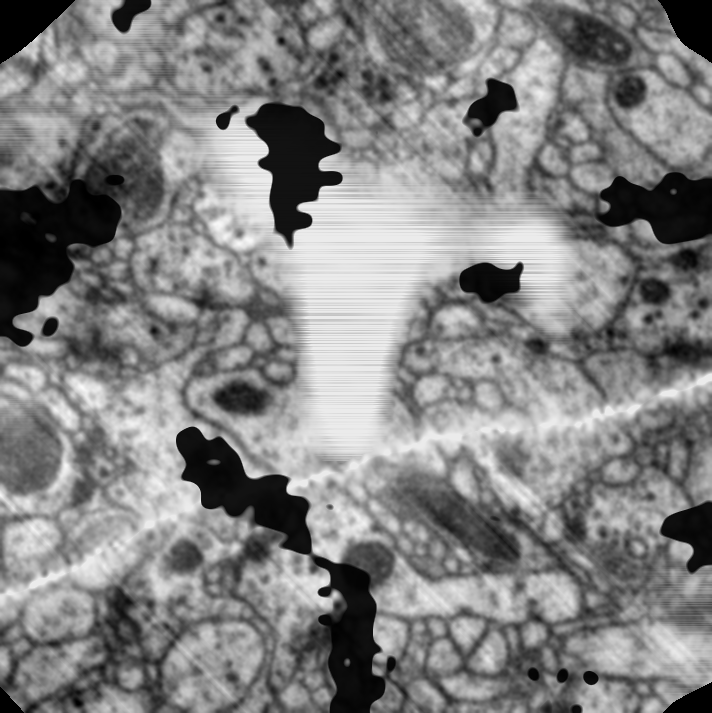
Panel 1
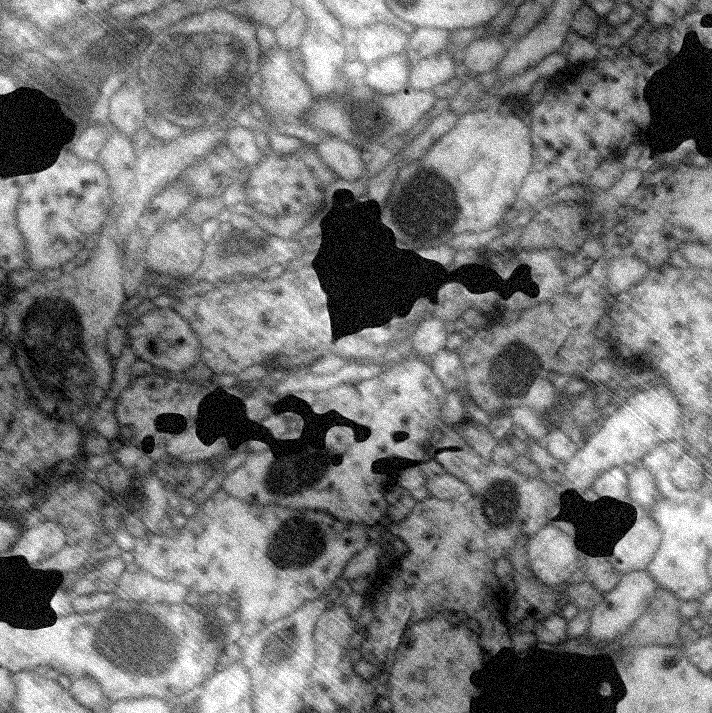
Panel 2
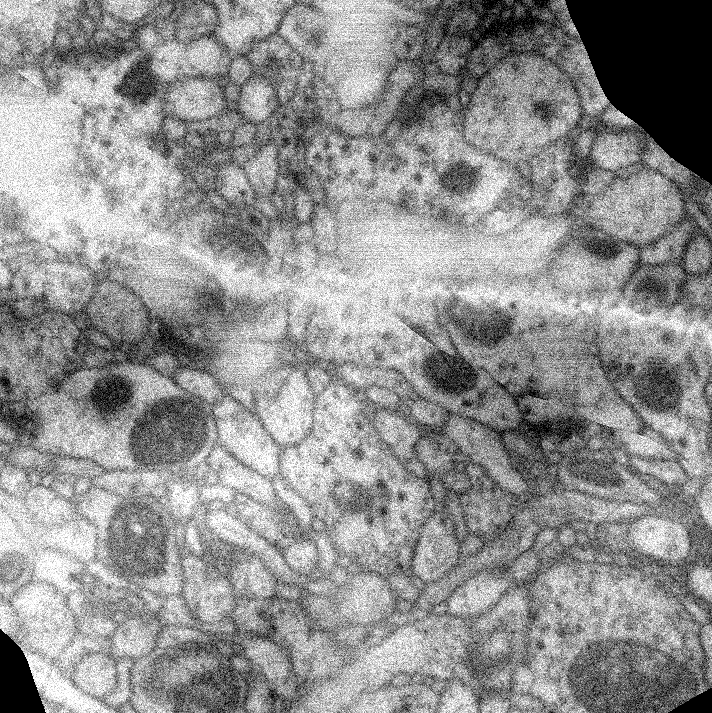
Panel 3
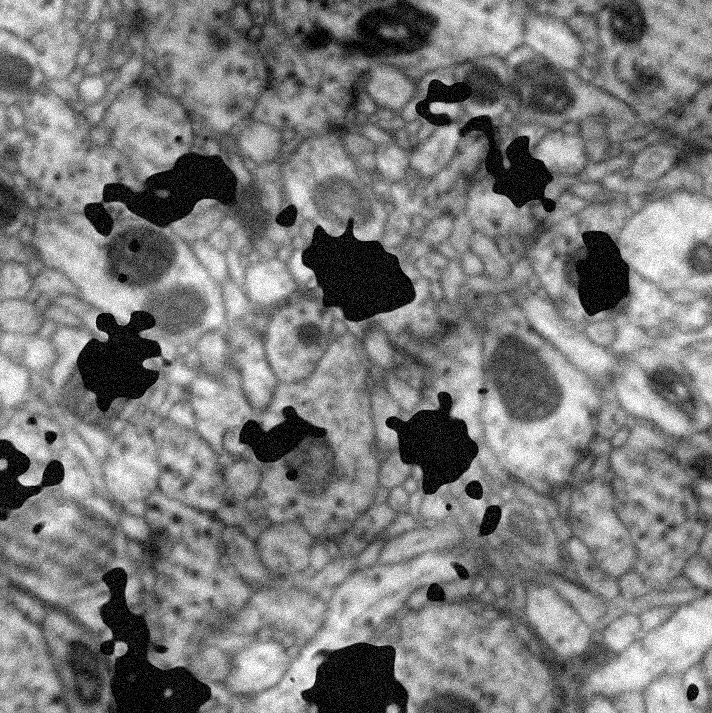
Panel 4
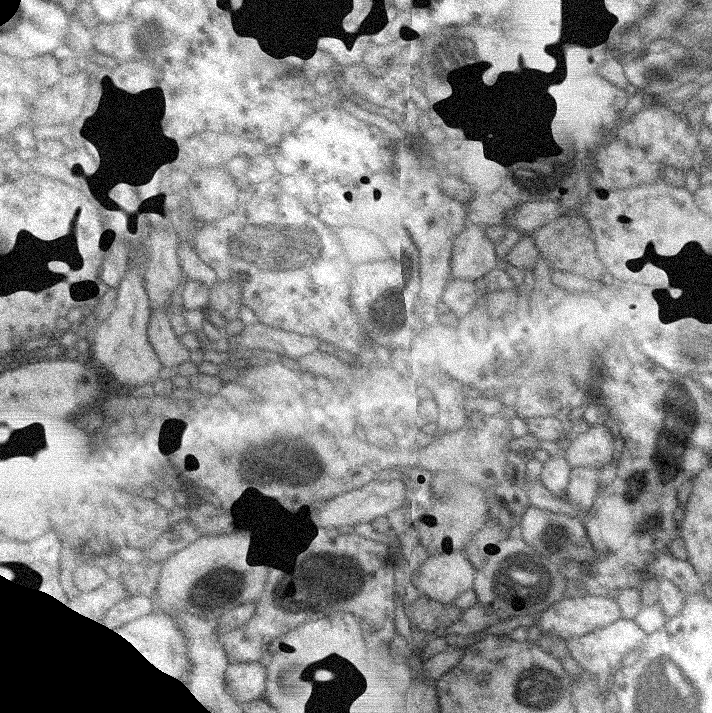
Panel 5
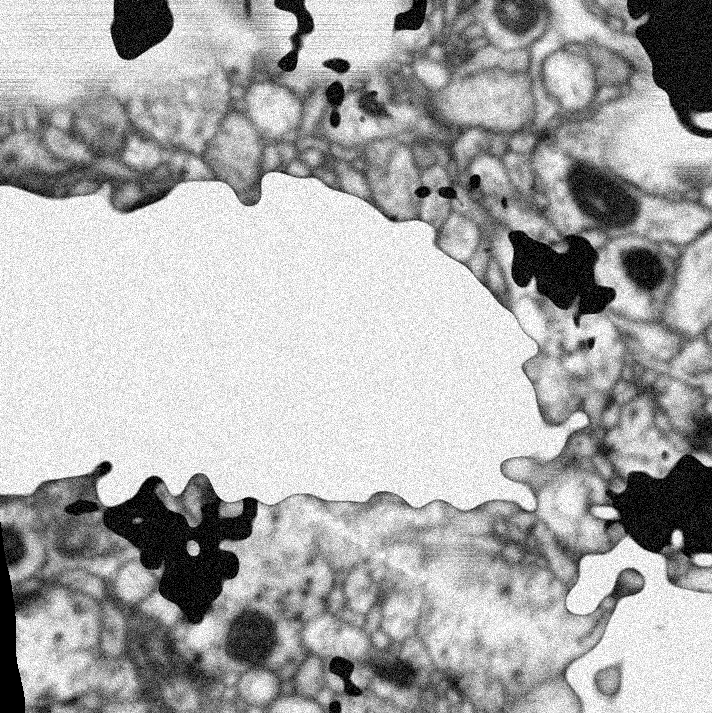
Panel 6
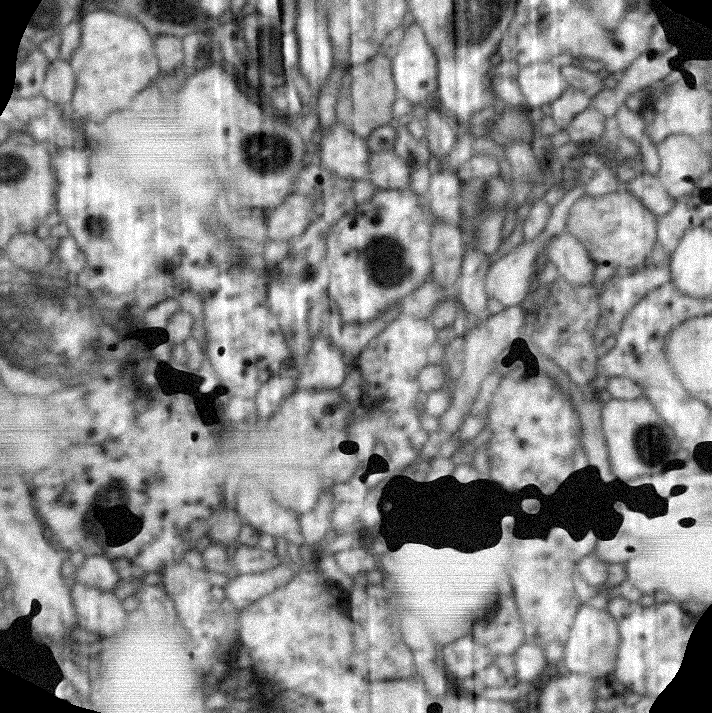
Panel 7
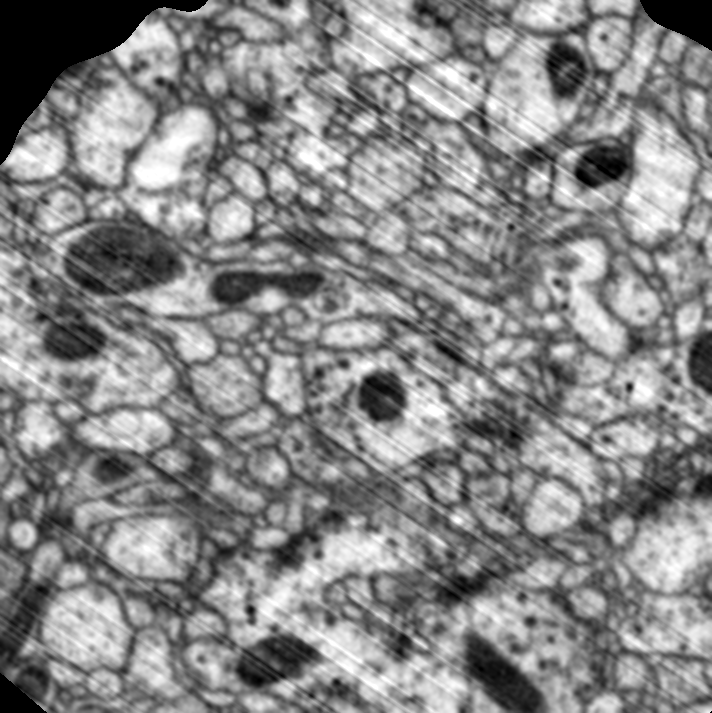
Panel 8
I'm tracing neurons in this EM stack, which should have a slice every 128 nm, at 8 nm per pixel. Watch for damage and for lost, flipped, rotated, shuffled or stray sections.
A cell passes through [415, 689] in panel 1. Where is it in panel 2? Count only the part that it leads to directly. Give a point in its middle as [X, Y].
[598, 570]

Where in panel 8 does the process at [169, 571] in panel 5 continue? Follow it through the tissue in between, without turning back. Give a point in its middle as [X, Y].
[591, 178]

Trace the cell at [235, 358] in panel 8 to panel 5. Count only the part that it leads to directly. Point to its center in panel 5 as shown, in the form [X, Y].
[566, 243]

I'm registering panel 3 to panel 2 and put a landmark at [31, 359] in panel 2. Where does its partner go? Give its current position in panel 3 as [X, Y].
[526, 654]

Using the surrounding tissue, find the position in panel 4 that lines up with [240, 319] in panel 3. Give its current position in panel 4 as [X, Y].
[291, 241]

